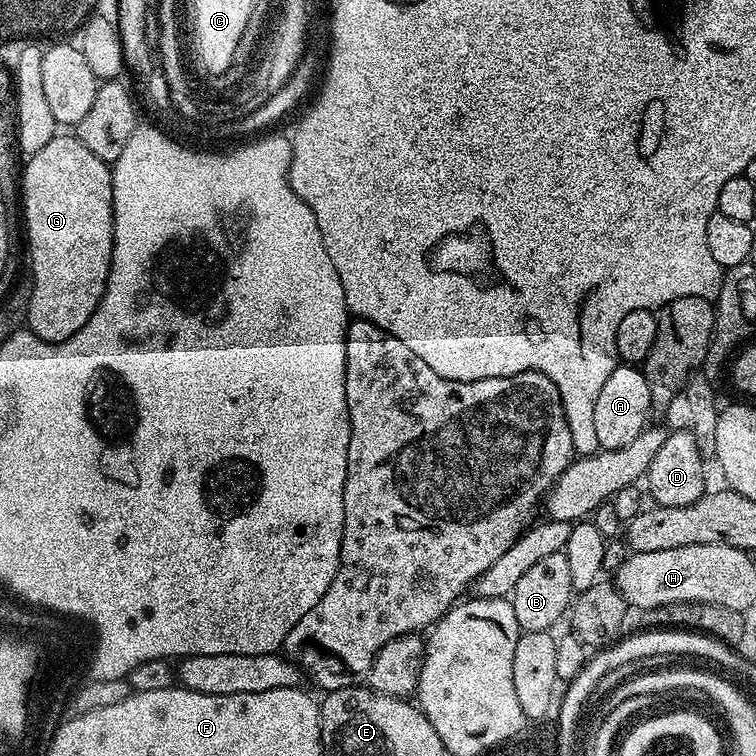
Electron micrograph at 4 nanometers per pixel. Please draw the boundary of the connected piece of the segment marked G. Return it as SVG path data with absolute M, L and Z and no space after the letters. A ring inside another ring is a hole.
M58 134L53 140L46 142L46 146L42 146L42 150L31 153L27 160L28 165L25 163L22 168L22 209L24 208L24 224L28 227L28 256L32 259L30 275L33 280L33 292L32 297L29 298L26 324L32 335L37 336L39 340L46 341L50 346L54 346L63 340L71 340L74 334L78 334L78 330L82 330L82 326L86 326L86 322L94 314L94 310L106 290L112 261L112 239L114 238L112 170L102 158L98 158L98 154L90 154L90 150L86 150L86 146L82 146L82 142L72 134L68 134L68 136Z

